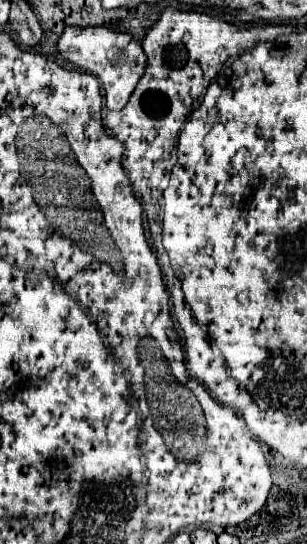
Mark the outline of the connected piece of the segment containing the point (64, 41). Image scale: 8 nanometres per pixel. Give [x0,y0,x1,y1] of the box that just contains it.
[59,26,147,110]

